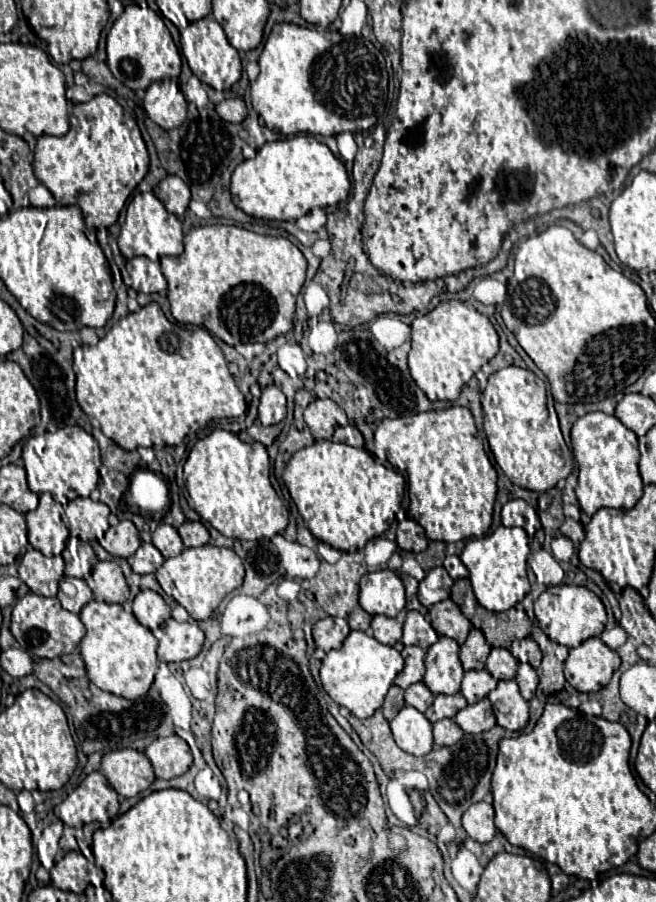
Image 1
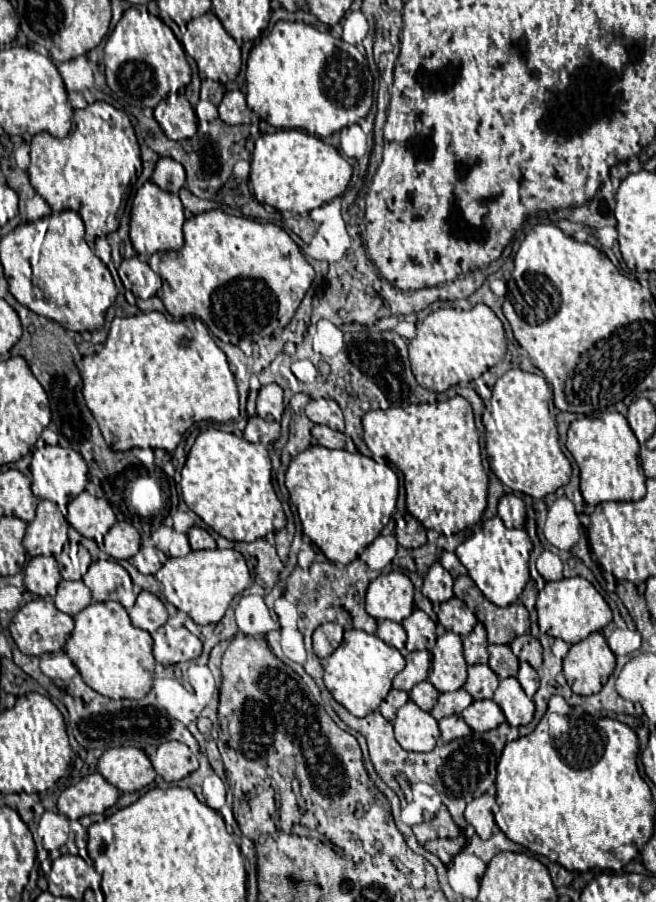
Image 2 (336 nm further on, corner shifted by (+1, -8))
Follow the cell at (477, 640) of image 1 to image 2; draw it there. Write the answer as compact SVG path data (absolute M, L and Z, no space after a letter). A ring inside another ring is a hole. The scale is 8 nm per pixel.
M477 623L473 627L473 631L463 639L463 647L465 647L465 661L467 661L467 665L487 663L487 659L489 659L487 633L485 633L485 627L481 623Z

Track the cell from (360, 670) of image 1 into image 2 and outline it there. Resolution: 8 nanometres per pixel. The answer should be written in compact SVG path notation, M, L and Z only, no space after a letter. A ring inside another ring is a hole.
M359 629L345 631L343 643L323 661L325 687L333 699L343 705L351 715L365 717L375 711L391 689L393 677L405 667L405 659L395 647L385 645L377 635L369 635Z

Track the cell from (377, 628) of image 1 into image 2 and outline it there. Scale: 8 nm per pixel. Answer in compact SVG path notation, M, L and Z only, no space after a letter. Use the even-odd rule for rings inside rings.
M379 621L377 623L377 637L395 647L395 649L403 649L405 647L405 629L401 623L395 623L395 621Z

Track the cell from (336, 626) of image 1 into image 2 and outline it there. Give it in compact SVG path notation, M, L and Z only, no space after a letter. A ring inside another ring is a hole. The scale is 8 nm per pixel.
M337 623L319 625L313 633L313 651L319 659L329 657L343 641L343 627Z

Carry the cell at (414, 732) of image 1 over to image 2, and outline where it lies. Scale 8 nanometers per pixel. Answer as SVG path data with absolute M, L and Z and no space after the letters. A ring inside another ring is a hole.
M407 701L399 711L393 723L395 739L405 751L431 751L439 739L437 721L431 713L421 711L413 701Z

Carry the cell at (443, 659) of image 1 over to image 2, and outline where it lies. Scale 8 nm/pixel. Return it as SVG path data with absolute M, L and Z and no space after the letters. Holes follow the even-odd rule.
M445 631L437 637L435 647L431 649L431 669L429 683L445 693L457 691L465 685L467 679L467 663L463 659L463 645L457 633Z

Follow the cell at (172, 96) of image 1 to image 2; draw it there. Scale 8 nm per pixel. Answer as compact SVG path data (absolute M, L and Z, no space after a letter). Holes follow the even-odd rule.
M169 95L155 107L155 119L173 141L189 139L197 133L197 117L183 95Z

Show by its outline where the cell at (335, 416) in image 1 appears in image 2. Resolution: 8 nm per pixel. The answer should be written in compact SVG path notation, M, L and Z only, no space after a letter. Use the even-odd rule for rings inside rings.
M311 399L307 405L307 417L317 425L327 425L337 431L345 431L343 413L333 399Z

